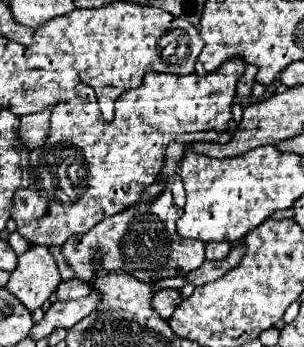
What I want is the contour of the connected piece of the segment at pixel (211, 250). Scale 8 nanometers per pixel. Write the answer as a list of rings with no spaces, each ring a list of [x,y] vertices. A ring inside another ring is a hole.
[[[206,243],[206,259],[220,261],[224,259],[232,249],[232,243]]]

